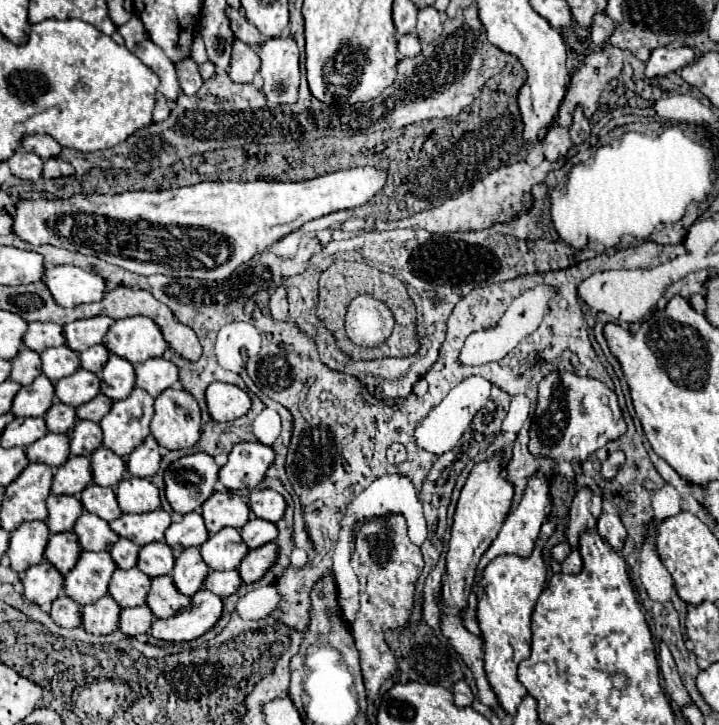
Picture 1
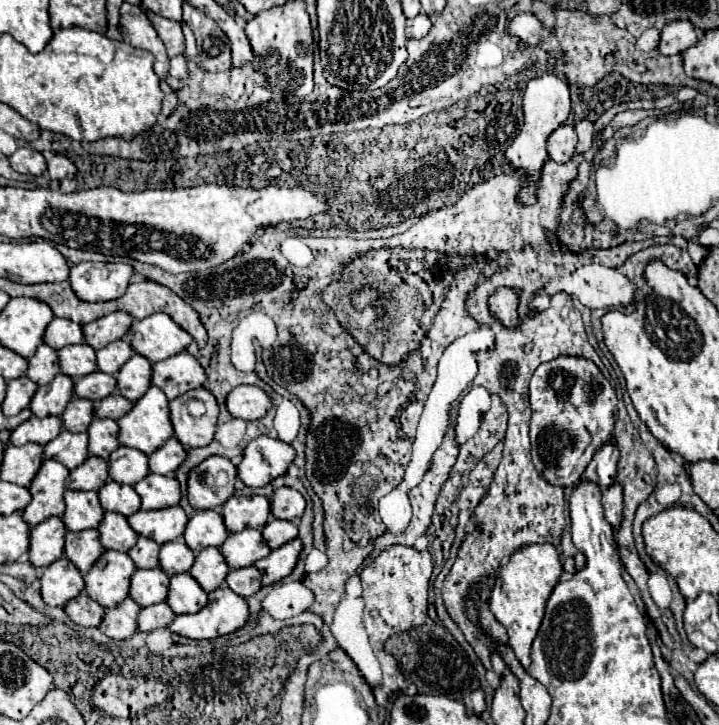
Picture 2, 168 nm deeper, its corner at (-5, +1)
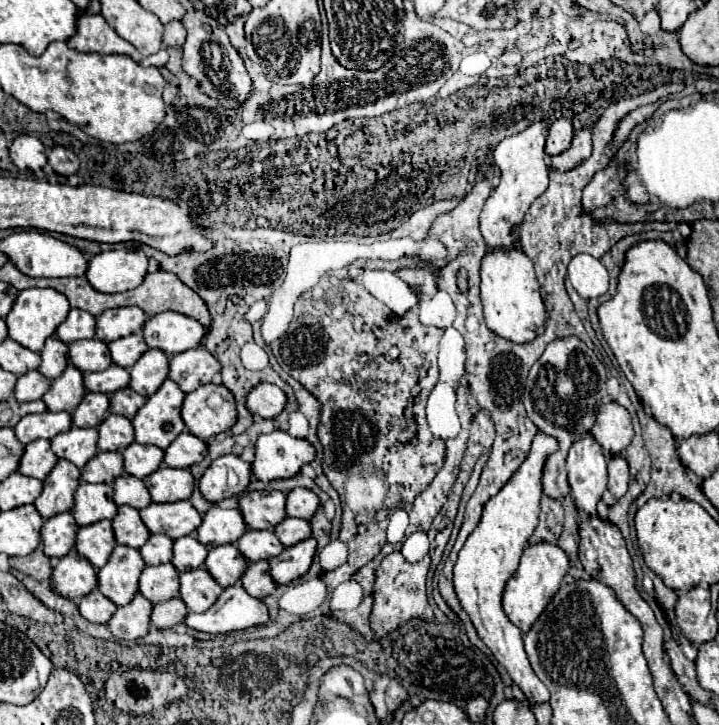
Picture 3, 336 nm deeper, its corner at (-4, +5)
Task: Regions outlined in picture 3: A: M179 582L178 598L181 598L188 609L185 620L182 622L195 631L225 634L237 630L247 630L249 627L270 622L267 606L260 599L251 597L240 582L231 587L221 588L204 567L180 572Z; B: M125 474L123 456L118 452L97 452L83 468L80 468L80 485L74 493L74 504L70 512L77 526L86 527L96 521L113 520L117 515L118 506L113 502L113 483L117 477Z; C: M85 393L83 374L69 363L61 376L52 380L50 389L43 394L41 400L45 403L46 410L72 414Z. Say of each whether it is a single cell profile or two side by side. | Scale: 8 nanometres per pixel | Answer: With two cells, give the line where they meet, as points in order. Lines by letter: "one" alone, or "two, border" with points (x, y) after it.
A: two, border (223, 588), (214, 602), (203, 612), (188, 612)
B: two, border (80, 482), (84, 480), (91, 483), (106, 482), (109, 484)
C: one

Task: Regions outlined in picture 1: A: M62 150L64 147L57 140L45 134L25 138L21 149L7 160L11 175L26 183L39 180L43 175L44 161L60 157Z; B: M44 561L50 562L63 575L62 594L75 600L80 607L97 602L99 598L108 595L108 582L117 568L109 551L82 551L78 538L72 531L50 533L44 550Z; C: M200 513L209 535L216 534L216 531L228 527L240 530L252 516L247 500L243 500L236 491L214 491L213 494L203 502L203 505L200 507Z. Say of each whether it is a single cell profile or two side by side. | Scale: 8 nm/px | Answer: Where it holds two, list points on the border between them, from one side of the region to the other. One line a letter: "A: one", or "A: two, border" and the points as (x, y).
A: two, border (21, 149), (36, 153), (43, 161)
B: two, border (82, 551), (74, 565), (63, 575)
C: one

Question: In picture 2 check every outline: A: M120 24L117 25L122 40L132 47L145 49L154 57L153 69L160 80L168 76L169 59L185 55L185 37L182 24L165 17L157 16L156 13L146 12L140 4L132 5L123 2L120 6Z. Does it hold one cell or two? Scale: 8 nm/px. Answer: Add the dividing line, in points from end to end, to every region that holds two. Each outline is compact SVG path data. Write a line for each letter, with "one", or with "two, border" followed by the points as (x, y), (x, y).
A: two, border (147, 12), (147, 17), (163, 43), (166, 55), (169, 58)

